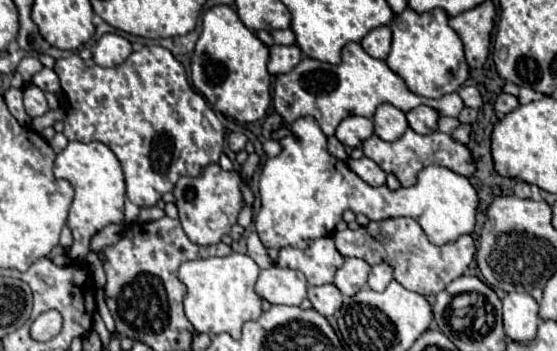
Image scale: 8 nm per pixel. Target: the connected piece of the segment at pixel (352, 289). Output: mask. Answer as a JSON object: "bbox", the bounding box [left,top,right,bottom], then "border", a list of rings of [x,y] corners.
{"bbox":[335,257,371,297],"border":[[[357,257],[345,259],[343,267],[339,267],[337,273],[335,273],[335,285],[337,285],[337,289],[343,295],[353,297],[367,283],[369,269],[371,267],[363,259],[357,259]]]}

